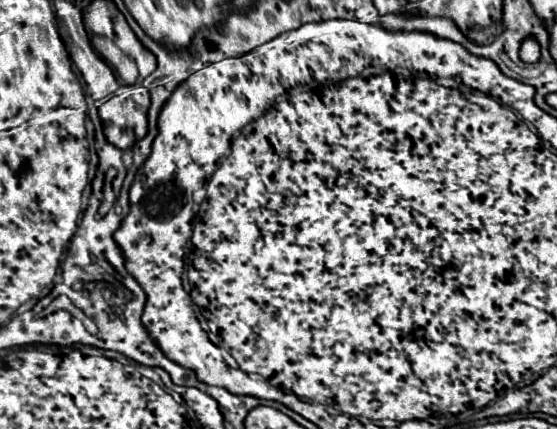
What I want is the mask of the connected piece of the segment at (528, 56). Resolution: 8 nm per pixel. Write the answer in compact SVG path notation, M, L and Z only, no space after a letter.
M526 39L526 41L522 43L522 47L520 47L520 59L522 59L524 63L536 63L538 57L540 57L540 47L538 47L538 43L536 43L534 39Z

